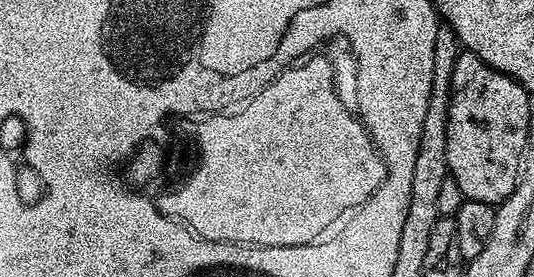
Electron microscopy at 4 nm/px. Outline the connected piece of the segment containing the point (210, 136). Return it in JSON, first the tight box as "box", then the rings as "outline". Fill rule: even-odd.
{"box":[162,56,382,245],"outline":[[[311,56],[311,61],[295,64],[287,68],[282,74],[271,82],[254,99],[245,102],[241,113],[227,112],[225,115],[206,115],[201,118],[202,122],[197,122],[193,126],[198,137],[202,137],[202,153],[206,153],[206,161],[202,161],[202,169],[198,169],[198,177],[182,189],[182,193],[174,193],[174,197],[162,197],[162,209],[166,213],[174,213],[174,217],[186,217],[194,229],[202,229],[206,237],[246,237],[246,241],[270,241],[270,245],[293,245],[295,242],[308,241],[322,229],[331,218],[341,213],[346,206],[357,204],[362,200],[374,185],[378,184],[378,179],[382,176],[382,168],[378,165],[381,156],[374,146],[374,141],[367,133],[365,125],[353,112],[346,110],[344,102],[338,98],[338,93],[334,87],[334,69],[322,57]]]}

